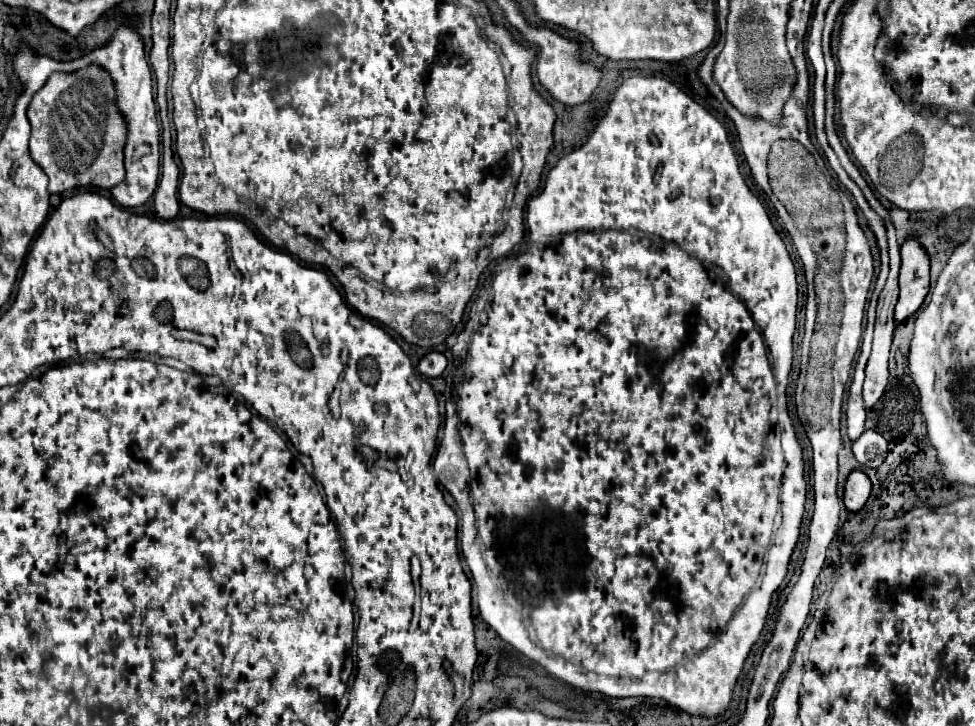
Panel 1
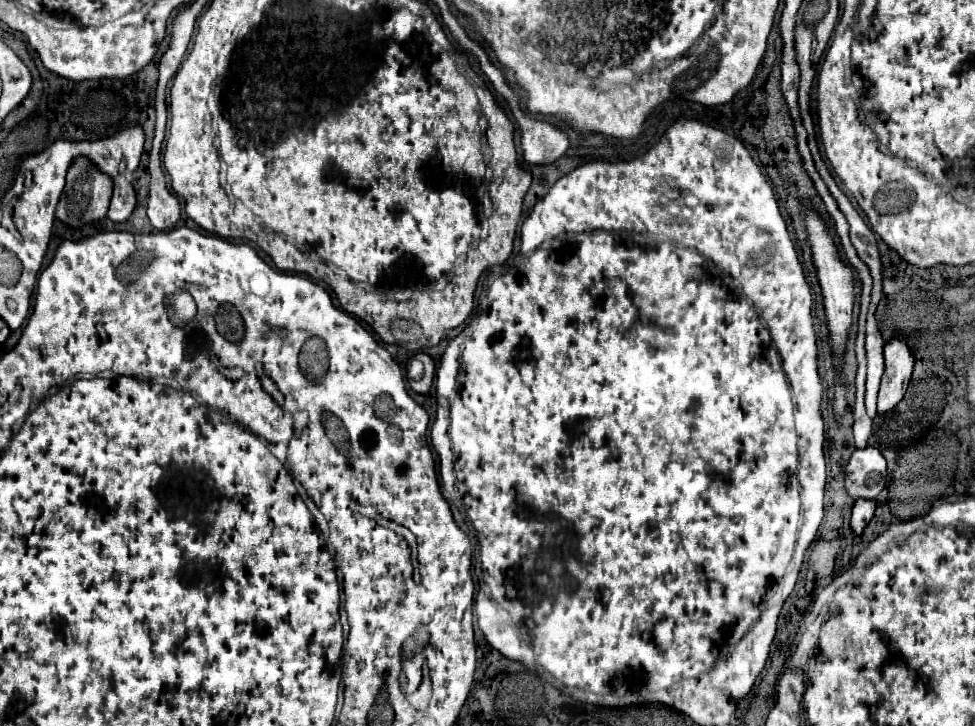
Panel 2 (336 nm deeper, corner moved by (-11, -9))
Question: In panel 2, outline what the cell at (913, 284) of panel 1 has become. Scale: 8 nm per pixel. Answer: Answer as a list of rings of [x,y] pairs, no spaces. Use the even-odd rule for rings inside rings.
[[[900,338],[884,346],[884,376],[878,392],[878,414],[894,410],[906,394],[912,376],[912,352]]]

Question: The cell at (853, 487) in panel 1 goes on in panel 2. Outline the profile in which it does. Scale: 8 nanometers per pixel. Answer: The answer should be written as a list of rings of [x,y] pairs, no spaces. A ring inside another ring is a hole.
[[[856,500],[854,502],[852,516],[850,516],[850,528],[852,528],[852,532],[856,536],[860,536],[862,530],[866,528],[866,524],[872,520],[874,508],[876,508],[876,502],[874,500]]]

